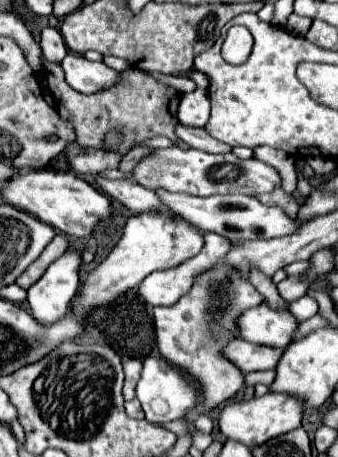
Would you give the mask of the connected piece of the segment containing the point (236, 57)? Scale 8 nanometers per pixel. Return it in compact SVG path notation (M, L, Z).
M231 26L223 42L223 58L229 64L243 64L253 50L253 36L245 26Z

